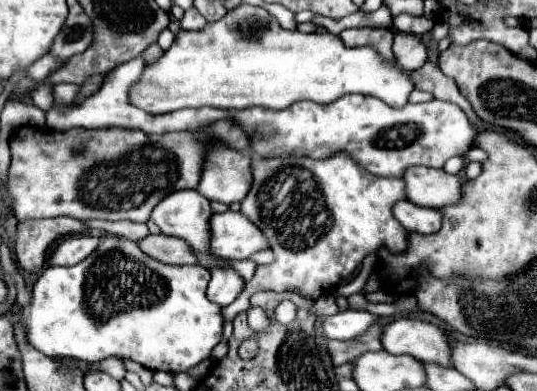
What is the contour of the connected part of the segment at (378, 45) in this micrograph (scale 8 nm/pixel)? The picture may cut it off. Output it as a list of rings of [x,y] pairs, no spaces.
[[[345,29],[339,33],[339,39],[345,47],[375,47],[385,61],[395,61],[391,51],[393,31],[389,29]]]

